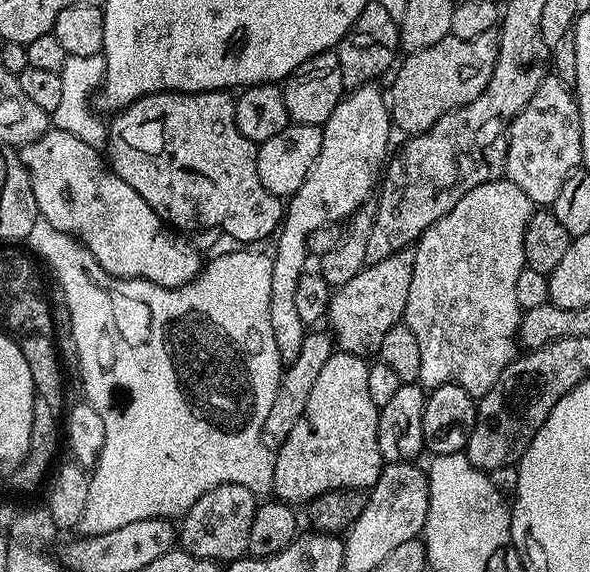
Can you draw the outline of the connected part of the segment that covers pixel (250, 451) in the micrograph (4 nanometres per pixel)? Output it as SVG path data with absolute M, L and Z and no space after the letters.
M40 217L35 221L35 225L31 225L27 247L38 260L45 259L46 265L57 274L57 283L61 286L61 295L65 298L66 309L69 310L69 323L73 326L73 347L77 350L78 361L81 362L84 398L101 414L105 426L105 444L97 454L97 462L89 475L89 492L79 524L80 534L87 536L111 533L111 529L119 529L123 525L131 525L131 521L143 521L156 515L184 516L185 512L191 509L191 505L195 505L195 501L203 497L203 493L215 489L220 483L243 485L255 493L272 492L275 455L271 447L269 451L268 445L265 444L267 439L263 432L267 412L271 410L271 404L275 401L275 393L279 389L283 370L281 354L275 345L275 333L271 333L272 258L268 254L260 255L257 249L229 251L226 255L215 256L210 263L208 260L190 283L184 283L182 287L164 287L146 279L117 279L113 275L105 274L87 247L67 233L55 229L55 225Z

